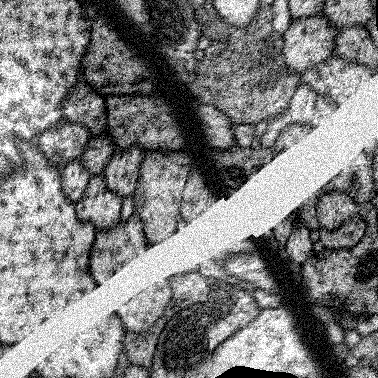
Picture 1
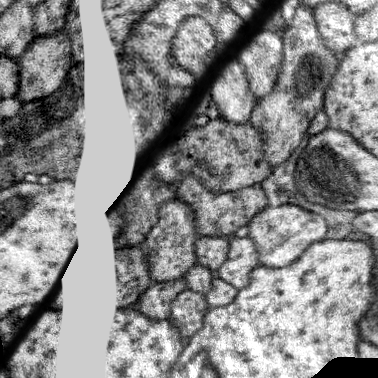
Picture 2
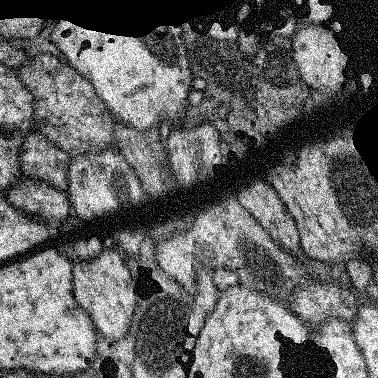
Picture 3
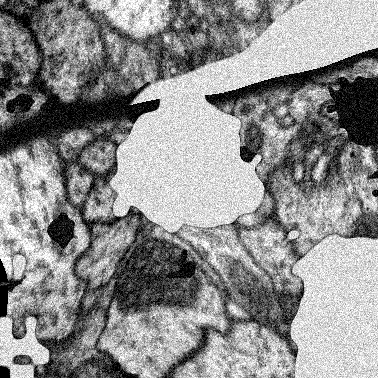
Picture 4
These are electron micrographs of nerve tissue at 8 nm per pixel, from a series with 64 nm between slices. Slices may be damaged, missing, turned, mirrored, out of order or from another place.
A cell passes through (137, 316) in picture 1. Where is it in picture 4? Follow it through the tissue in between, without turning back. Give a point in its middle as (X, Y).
(104, 255)

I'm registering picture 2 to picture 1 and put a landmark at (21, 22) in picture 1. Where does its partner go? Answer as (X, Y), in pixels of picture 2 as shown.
(44, 364)

